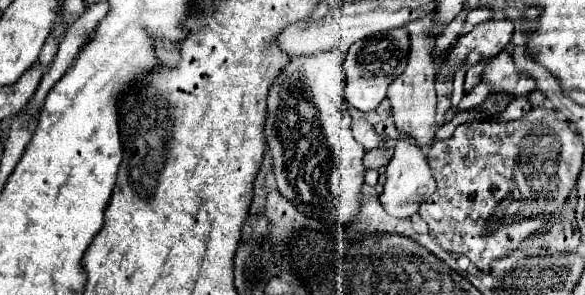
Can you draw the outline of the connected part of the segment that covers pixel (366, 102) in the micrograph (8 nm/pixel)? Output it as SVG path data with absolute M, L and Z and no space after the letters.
M403 27L381 31L379 35L371 35L353 43L343 61L347 73L347 89L345 89L347 103L359 111L375 109L385 99L389 83L403 73L403 67L407 65L407 53L409 53L409 35Z

